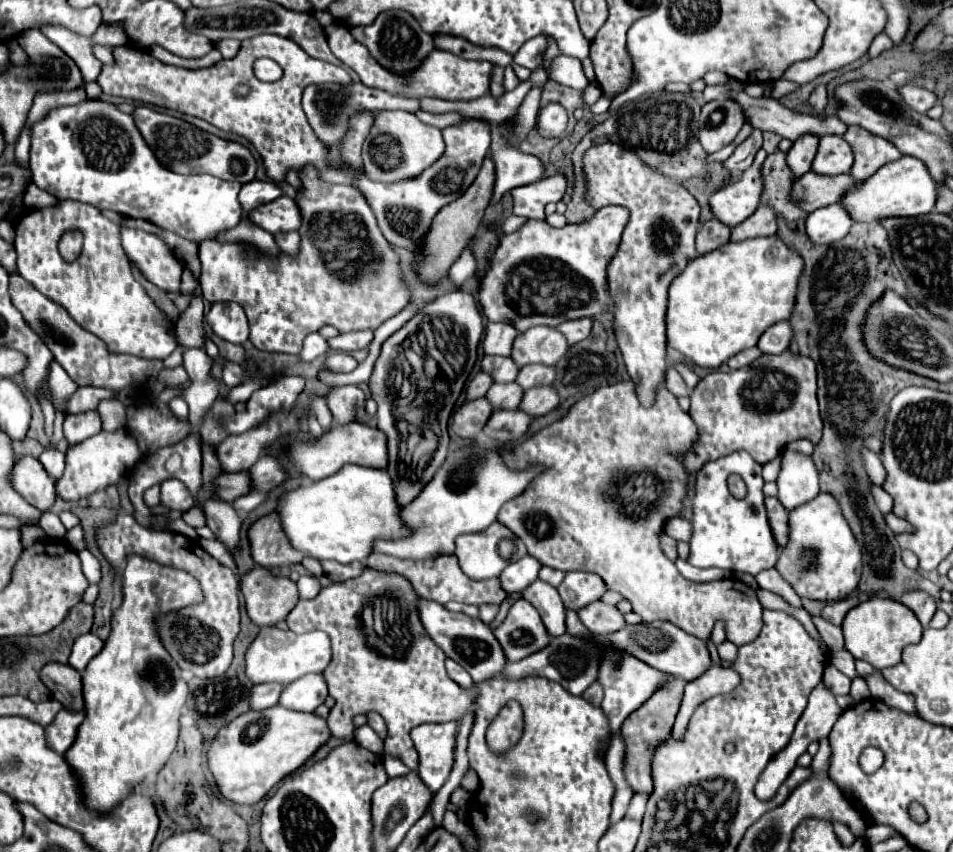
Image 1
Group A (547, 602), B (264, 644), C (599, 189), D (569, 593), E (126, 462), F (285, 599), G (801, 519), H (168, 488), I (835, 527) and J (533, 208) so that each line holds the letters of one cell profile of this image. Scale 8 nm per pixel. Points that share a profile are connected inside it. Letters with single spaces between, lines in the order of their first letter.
A
B
C
D
E
F
G I
H
J

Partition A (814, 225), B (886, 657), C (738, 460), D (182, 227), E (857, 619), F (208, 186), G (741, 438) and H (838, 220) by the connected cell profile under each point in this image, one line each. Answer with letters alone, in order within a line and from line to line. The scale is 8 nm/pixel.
A H
B E
C
D F
G

